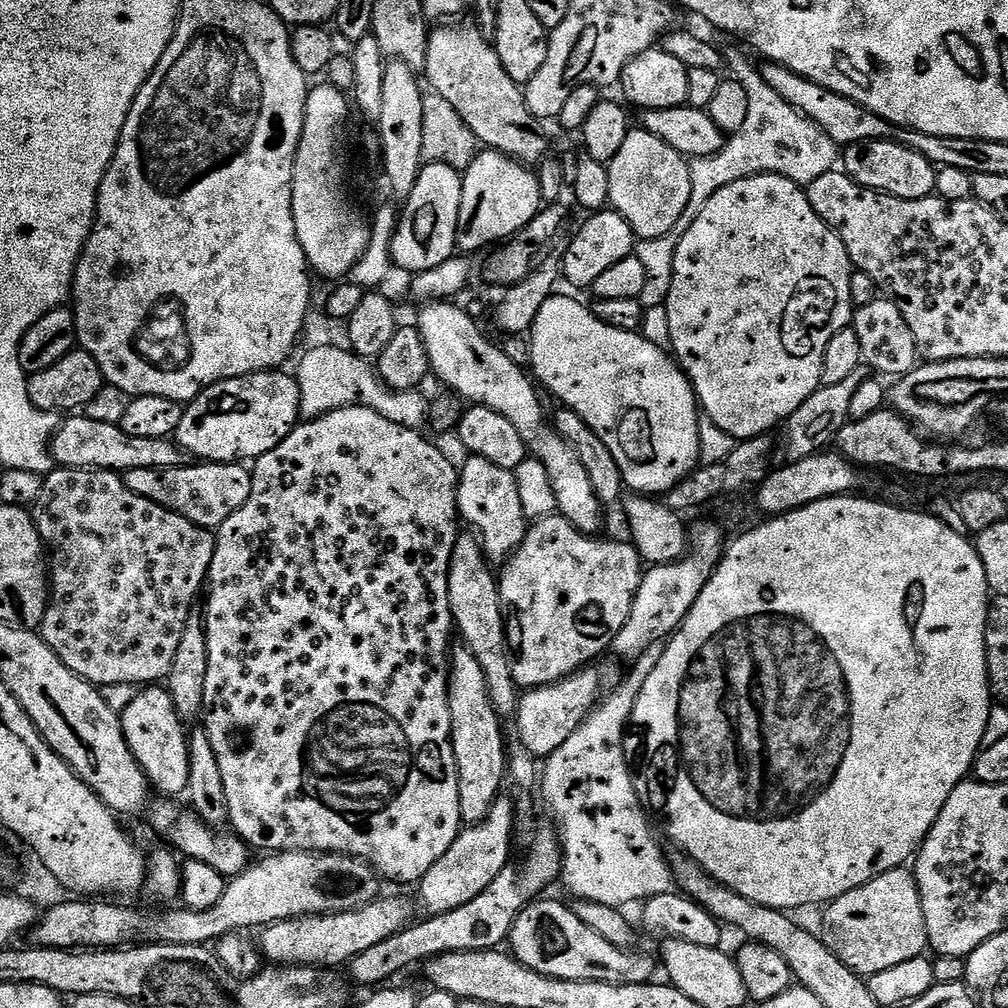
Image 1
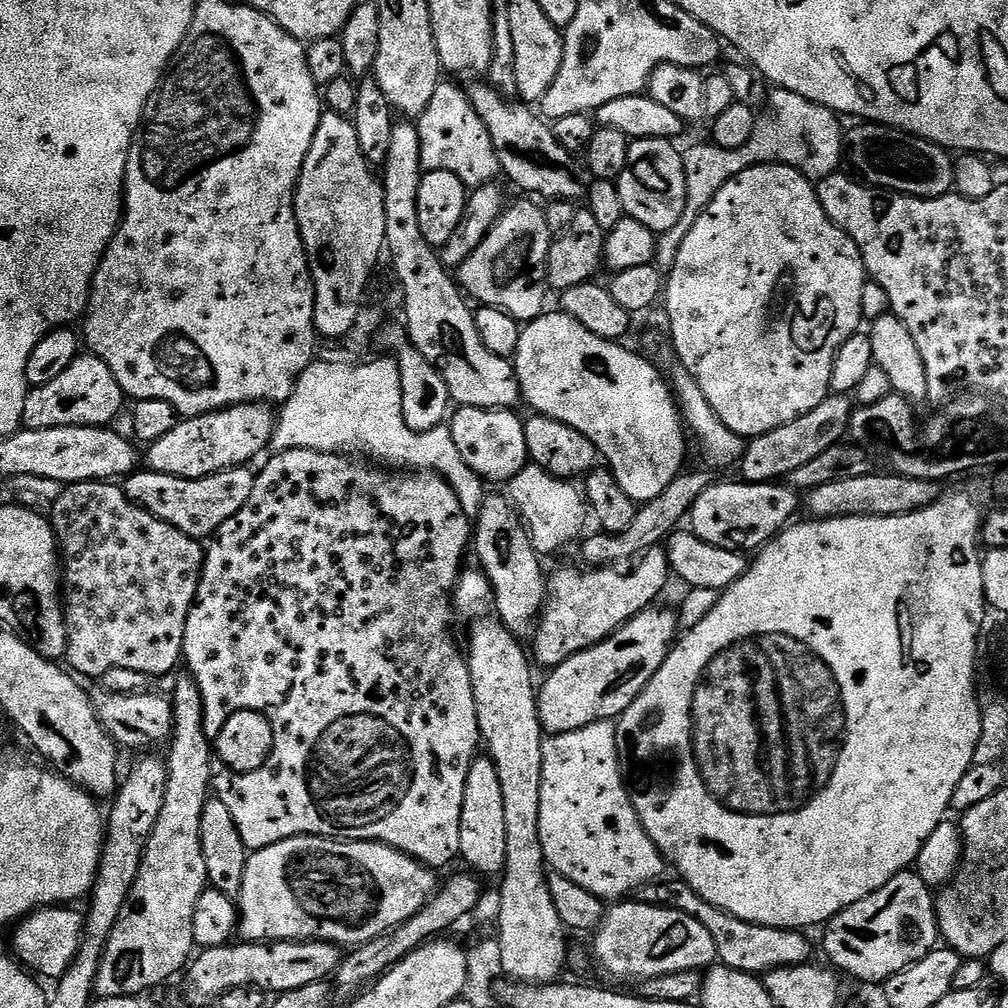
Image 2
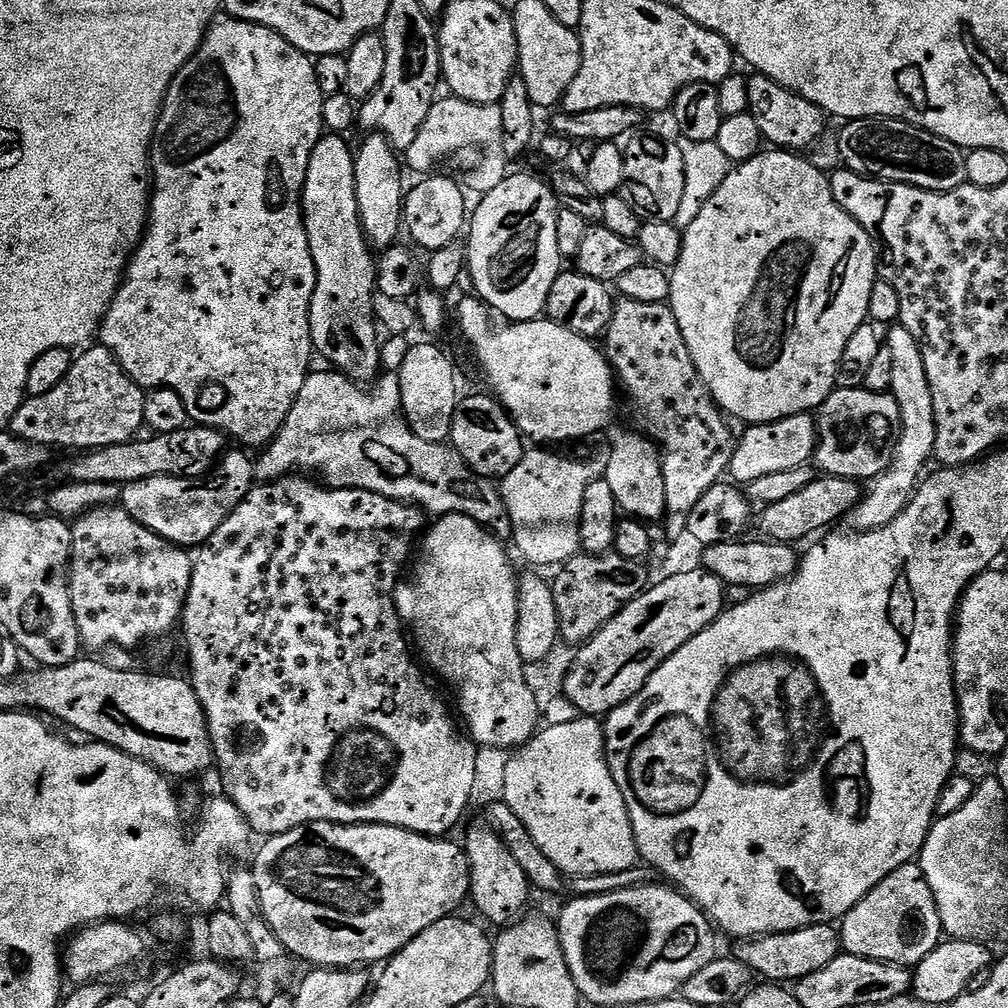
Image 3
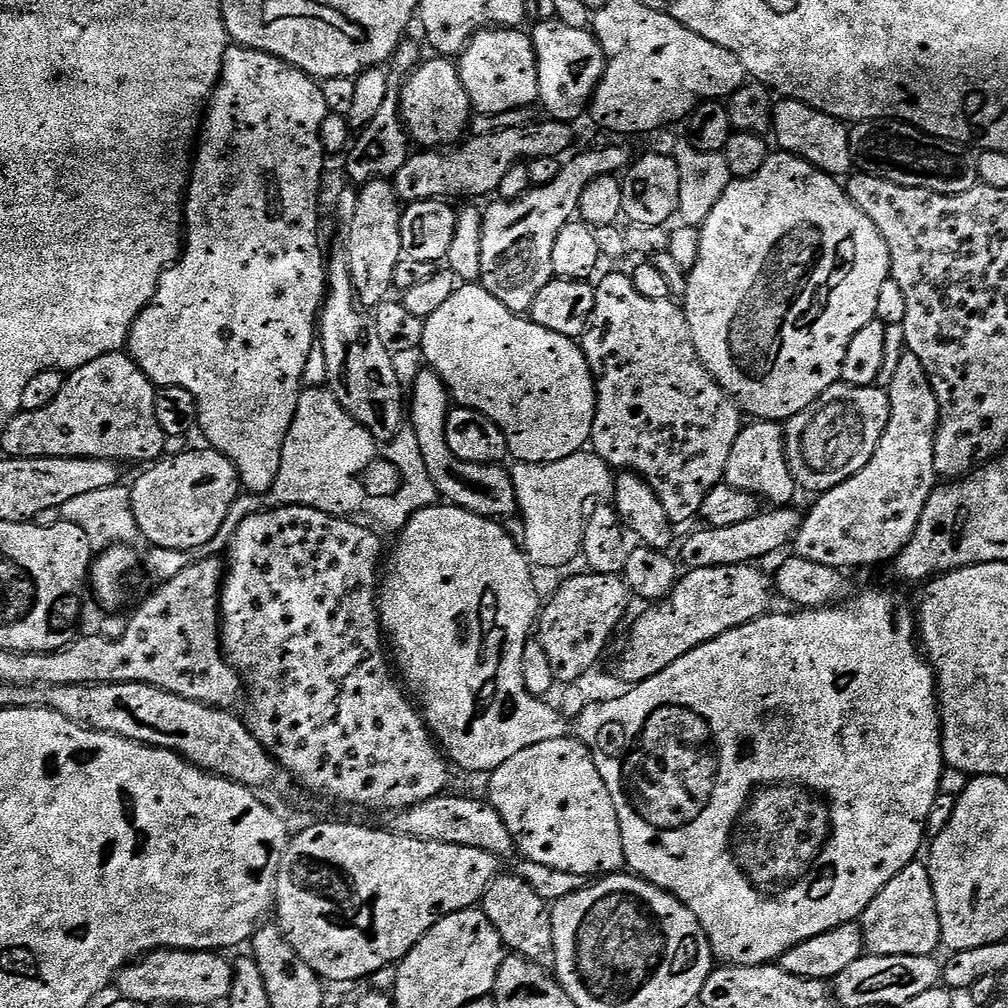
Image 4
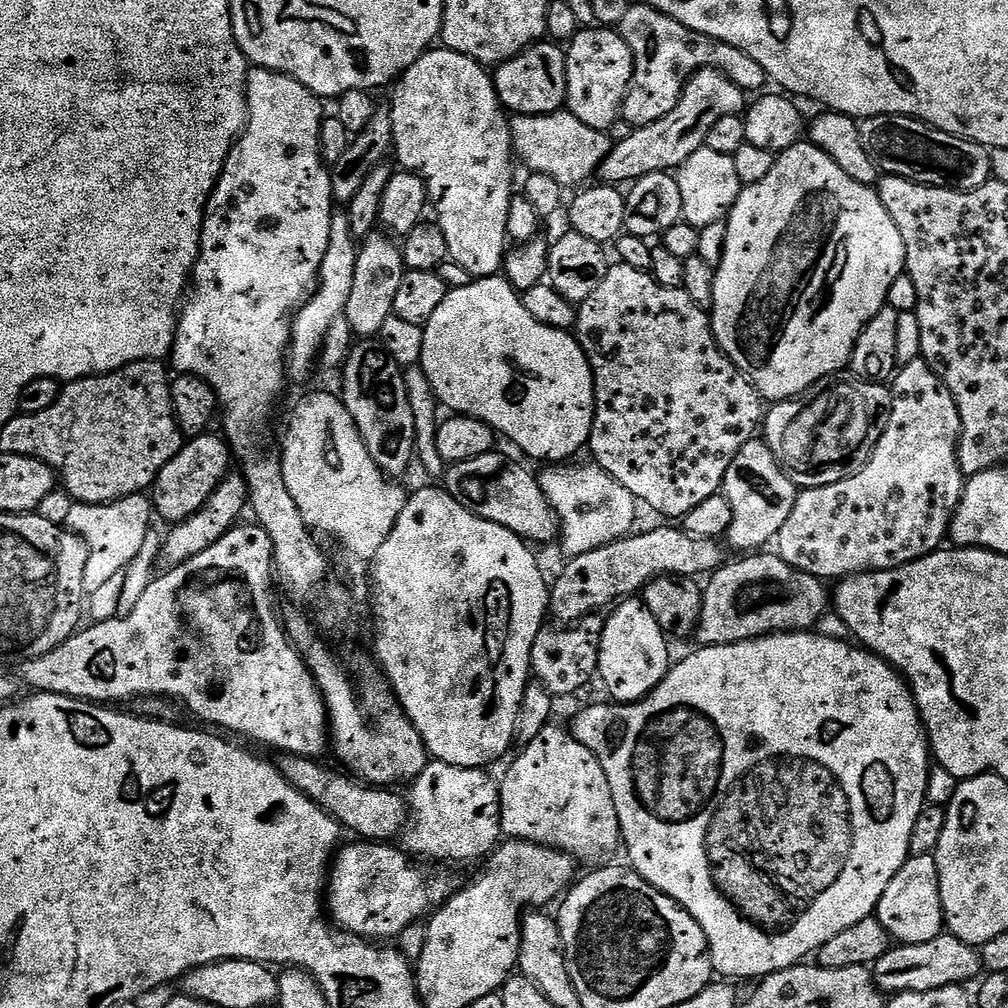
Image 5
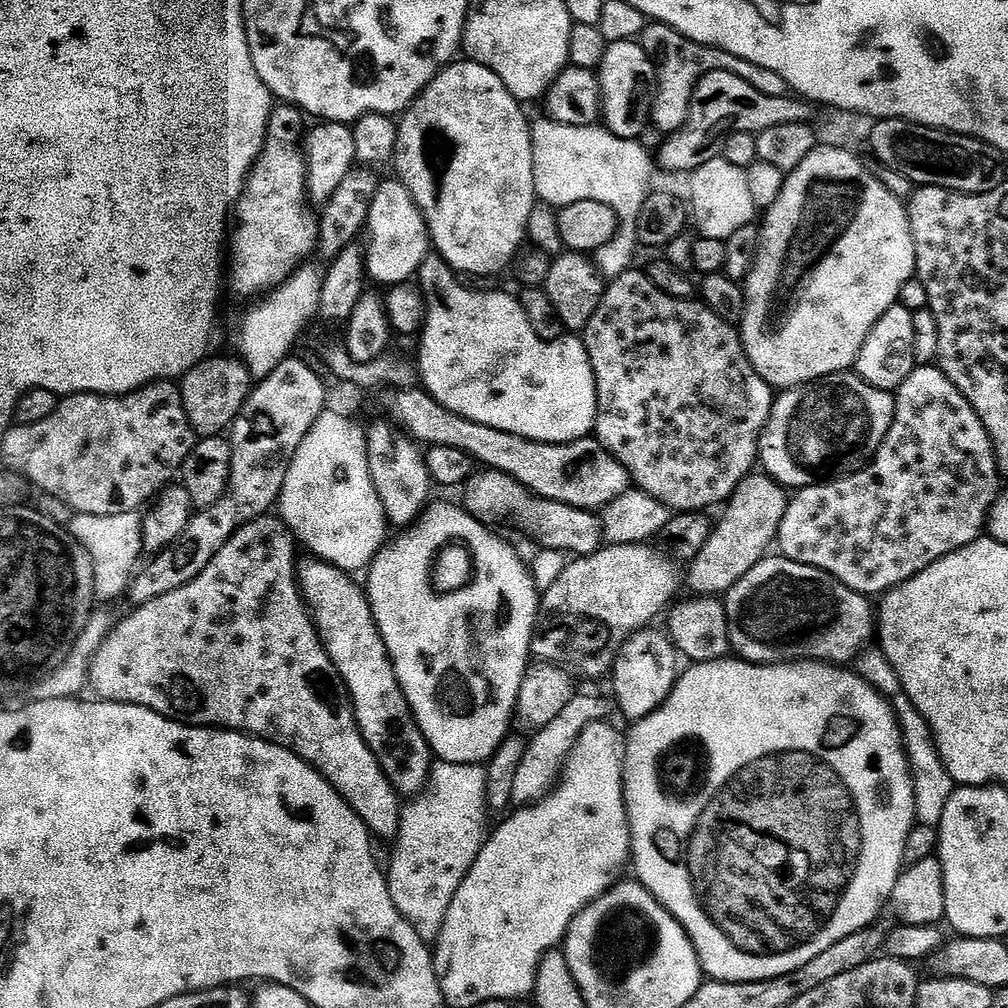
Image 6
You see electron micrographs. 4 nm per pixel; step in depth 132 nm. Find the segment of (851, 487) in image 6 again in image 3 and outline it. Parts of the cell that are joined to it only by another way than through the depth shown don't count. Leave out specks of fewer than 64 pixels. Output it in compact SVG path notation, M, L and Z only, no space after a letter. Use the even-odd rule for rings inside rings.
M892 326L886 332L886 347L893 363L893 383L890 395L898 402L900 411L900 439L892 465L881 476L867 485L860 504L846 518L853 532L873 532L898 518L912 501L913 495L925 475L924 467L933 459L936 450L936 419L934 398L930 398L930 382L926 378L926 362L922 362L922 350L914 342L914 334L903 326ZM924 472L924 473L923 473ZM921 475L921 476L920 476Z

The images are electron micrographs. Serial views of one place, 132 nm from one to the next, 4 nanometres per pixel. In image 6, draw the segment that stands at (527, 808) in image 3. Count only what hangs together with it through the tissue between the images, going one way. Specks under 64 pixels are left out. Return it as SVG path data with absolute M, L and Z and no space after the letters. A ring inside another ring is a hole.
M577 694L570 702L566 702L566 710L554 718L545 728L535 733L536 737L528 740L528 749L522 758L522 766L518 766L518 774L514 774L514 794L512 804L516 806L528 806L533 802L539 802L555 789L562 773L568 763L568 755L574 750L582 730L586 726L597 722L604 722L608 717L608 704L600 696L583 696Z

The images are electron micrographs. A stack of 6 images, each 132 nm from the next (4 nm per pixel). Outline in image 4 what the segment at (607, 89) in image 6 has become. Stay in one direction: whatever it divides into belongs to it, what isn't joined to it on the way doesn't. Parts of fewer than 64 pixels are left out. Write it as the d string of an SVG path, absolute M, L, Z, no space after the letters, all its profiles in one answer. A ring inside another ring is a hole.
M541 20L531 29L530 35L534 42L536 57L538 58L538 88L540 90L539 103L549 117L554 120L565 122L576 122L580 115L589 111L592 103L592 96L600 85L600 79L604 77L604 51L598 41L596 33L588 28L575 28L566 26L560 20Z

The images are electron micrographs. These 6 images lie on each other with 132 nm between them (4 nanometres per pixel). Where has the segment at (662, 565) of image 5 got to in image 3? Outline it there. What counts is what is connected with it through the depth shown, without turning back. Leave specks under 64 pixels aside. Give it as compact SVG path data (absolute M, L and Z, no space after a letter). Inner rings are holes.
M827 476L825 478L814 478L810 481L810 483L808 483L807 486L805 486L805 488L803 488L802 490L798 490L798 494L790 494L790 498L782 498L782 502L774 502L773 504L769 504L767 505L767 507L765 507L763 509L764 512L761 514L760 516L760 528L763 533L763 535L765 537L767 537L767 539L769 541L778 543L778 544L790 544L790 545L795 545L797 543L796 540L804 540L807 538L807 536L812 536L815 537L817 534L823 533L825 530L828 529L824 529L823 528L828 528L831 526L831 524L836 524L841 521L843 521L845 518L847 518L849 516L849 514L854 510L854 506L858 506L860 504L860 498L862 495L862 488L861 485L859 483L857 483L857 481L855 480L846 480L844 478L838 478L837 476Z

